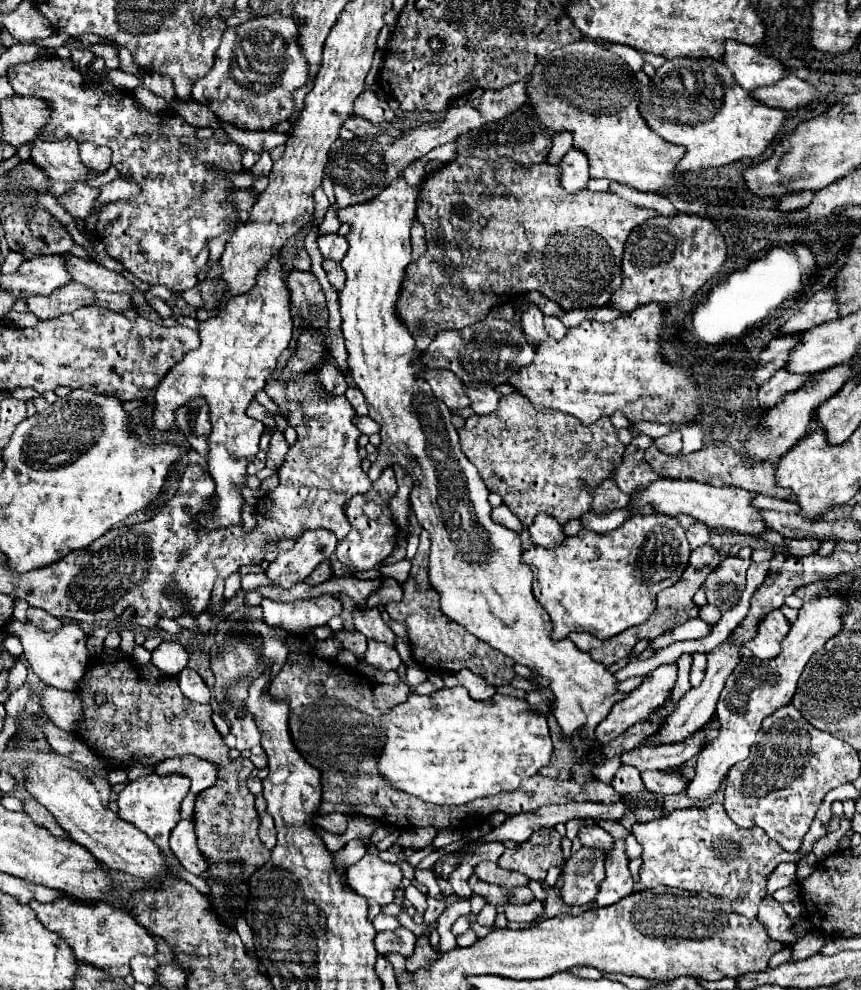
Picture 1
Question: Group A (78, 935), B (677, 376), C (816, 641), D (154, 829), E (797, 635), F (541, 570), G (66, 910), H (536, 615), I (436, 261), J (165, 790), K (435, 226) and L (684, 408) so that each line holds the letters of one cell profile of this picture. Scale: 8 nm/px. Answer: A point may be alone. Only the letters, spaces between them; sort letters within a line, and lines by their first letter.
A G
B L
C E
D J
F
H
I K

